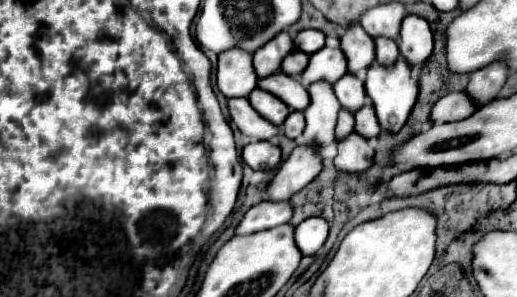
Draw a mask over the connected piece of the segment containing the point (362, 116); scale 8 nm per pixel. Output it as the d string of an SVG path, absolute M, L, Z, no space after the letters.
M366 104L362 110L358 110L354 114L354 118L356 118L356 126L354 126L356 134L362 134L368 140L380 136L380 124L378 124L378 118L374 114L372 104Z

